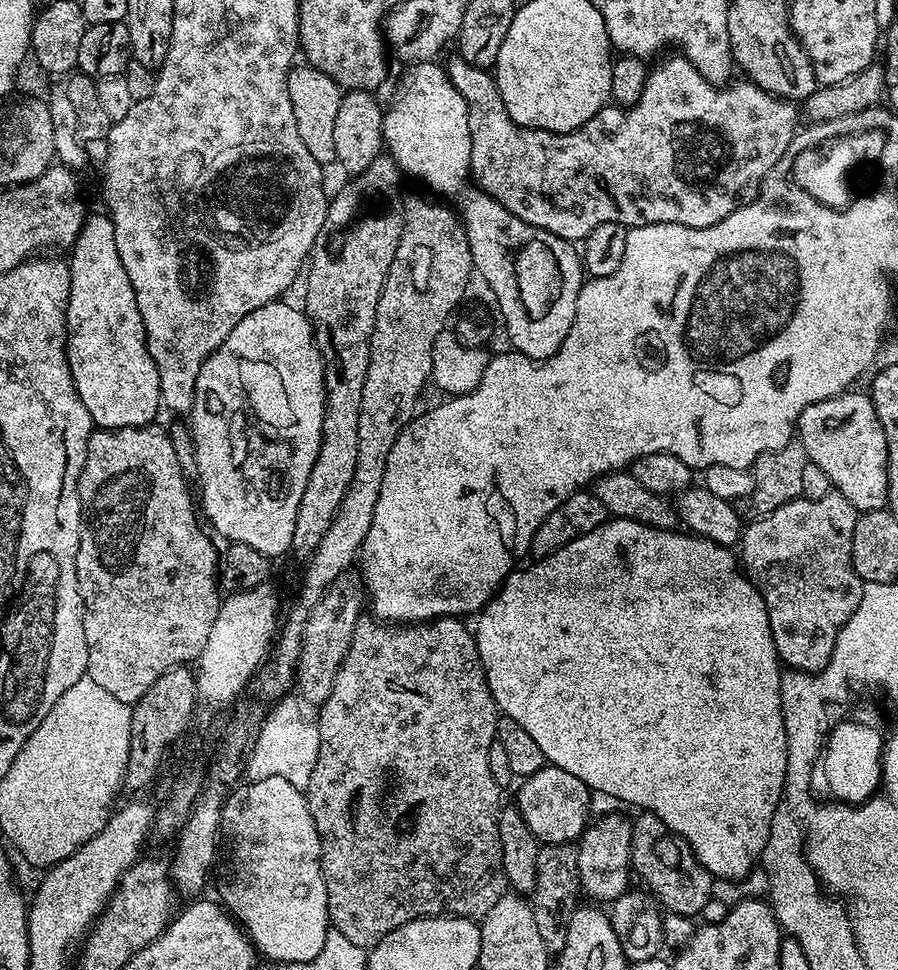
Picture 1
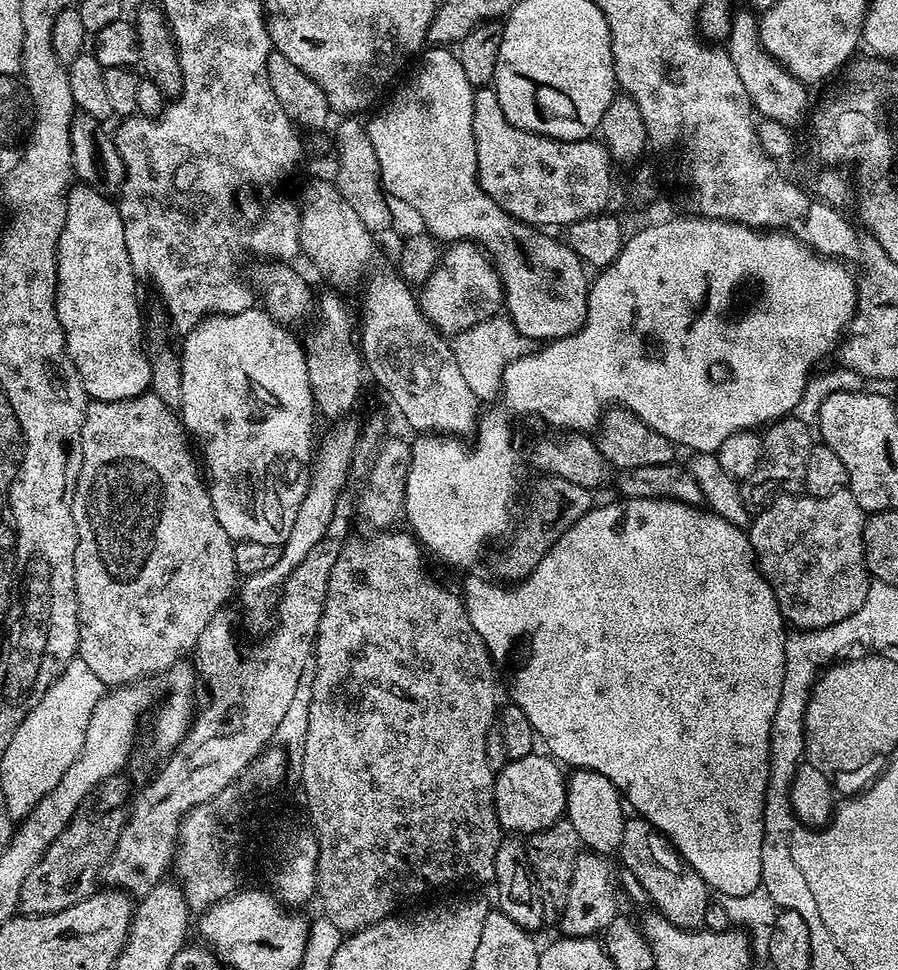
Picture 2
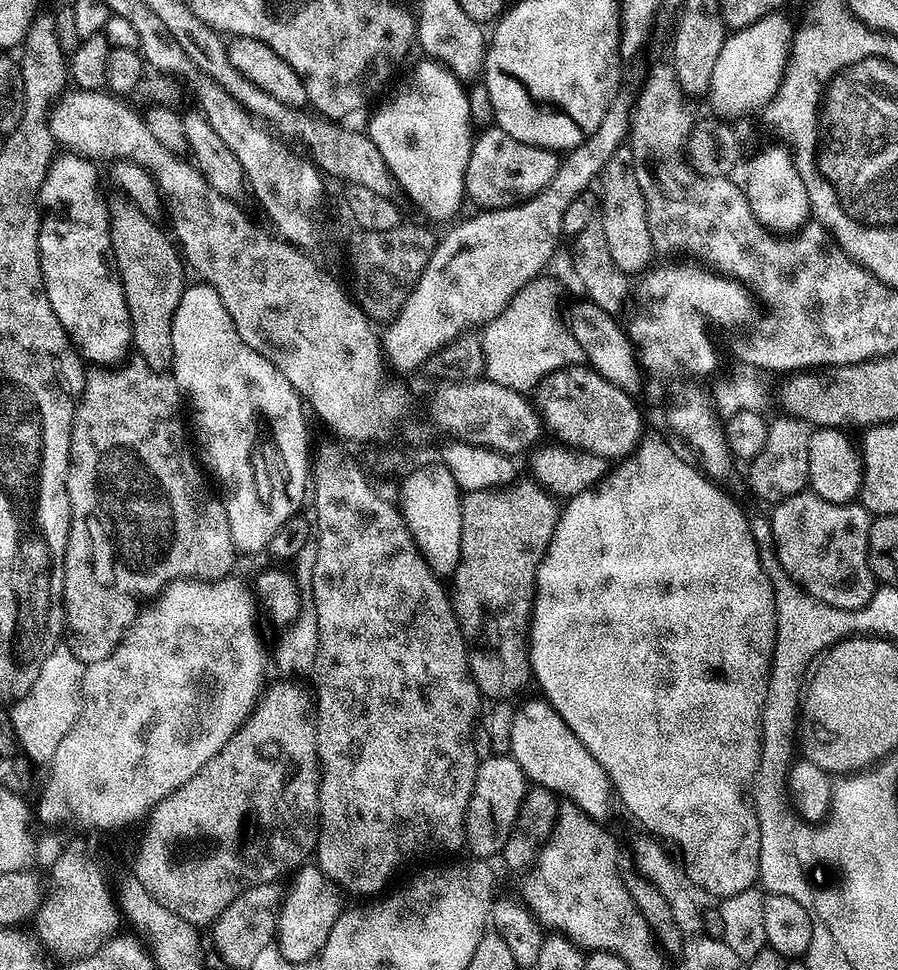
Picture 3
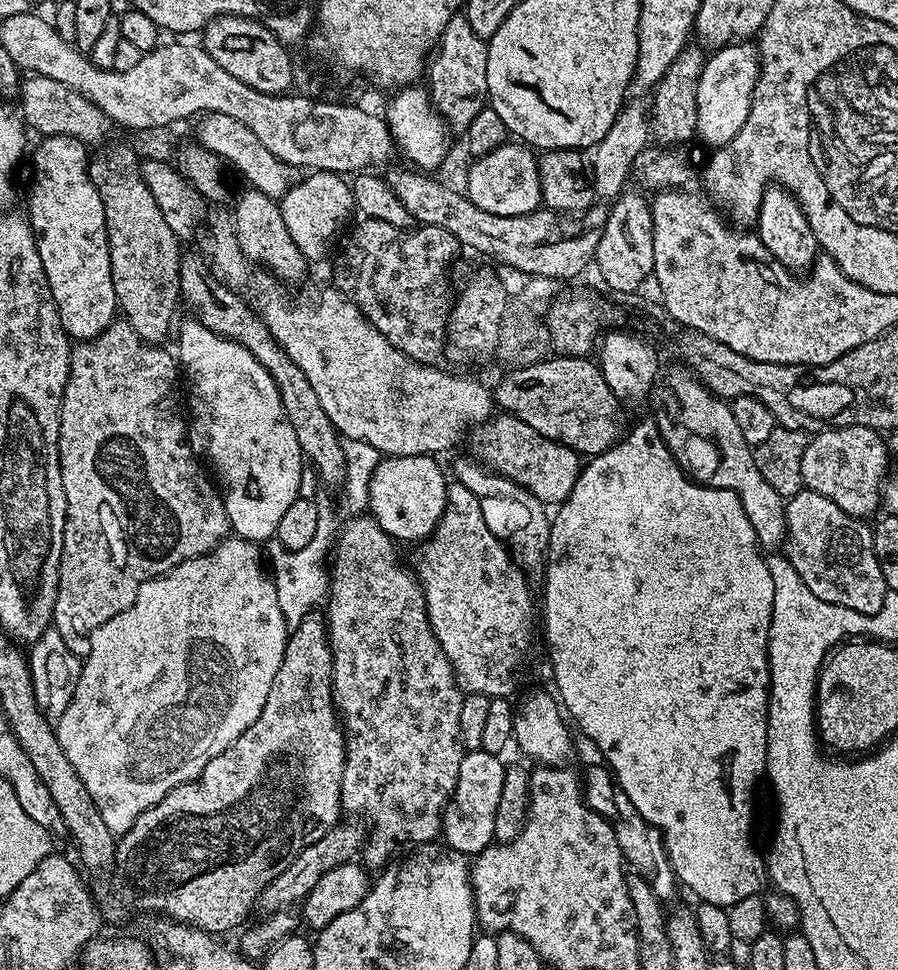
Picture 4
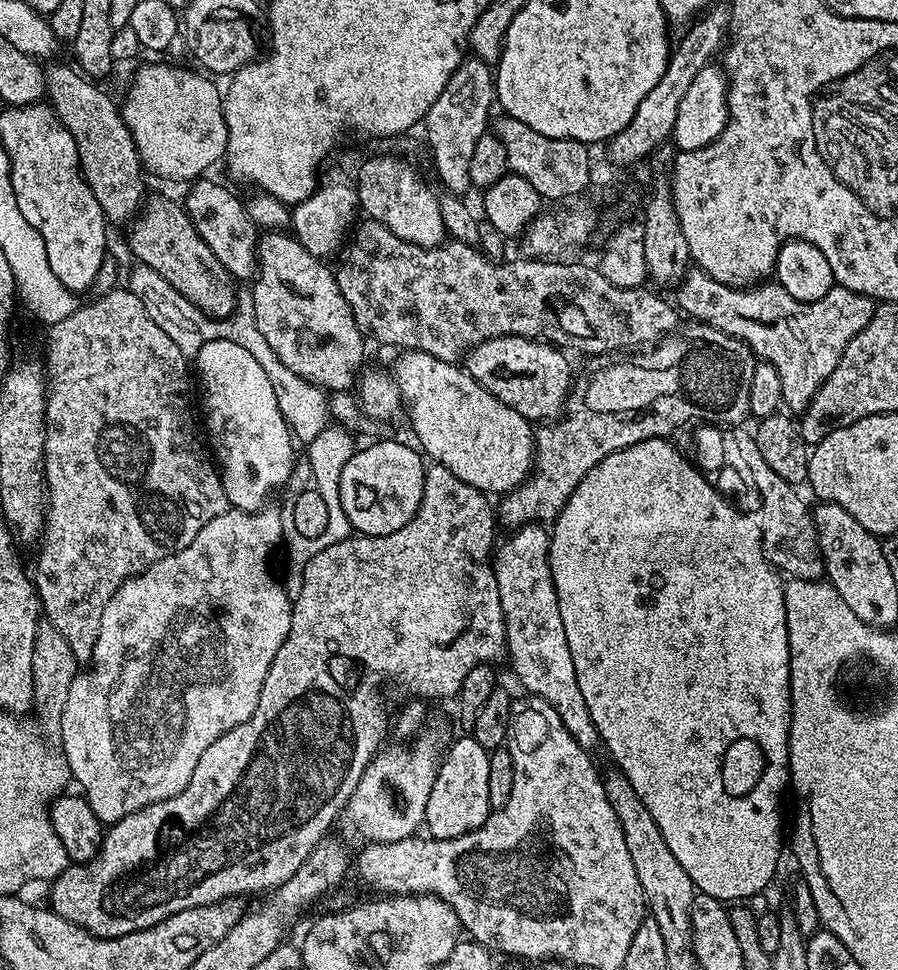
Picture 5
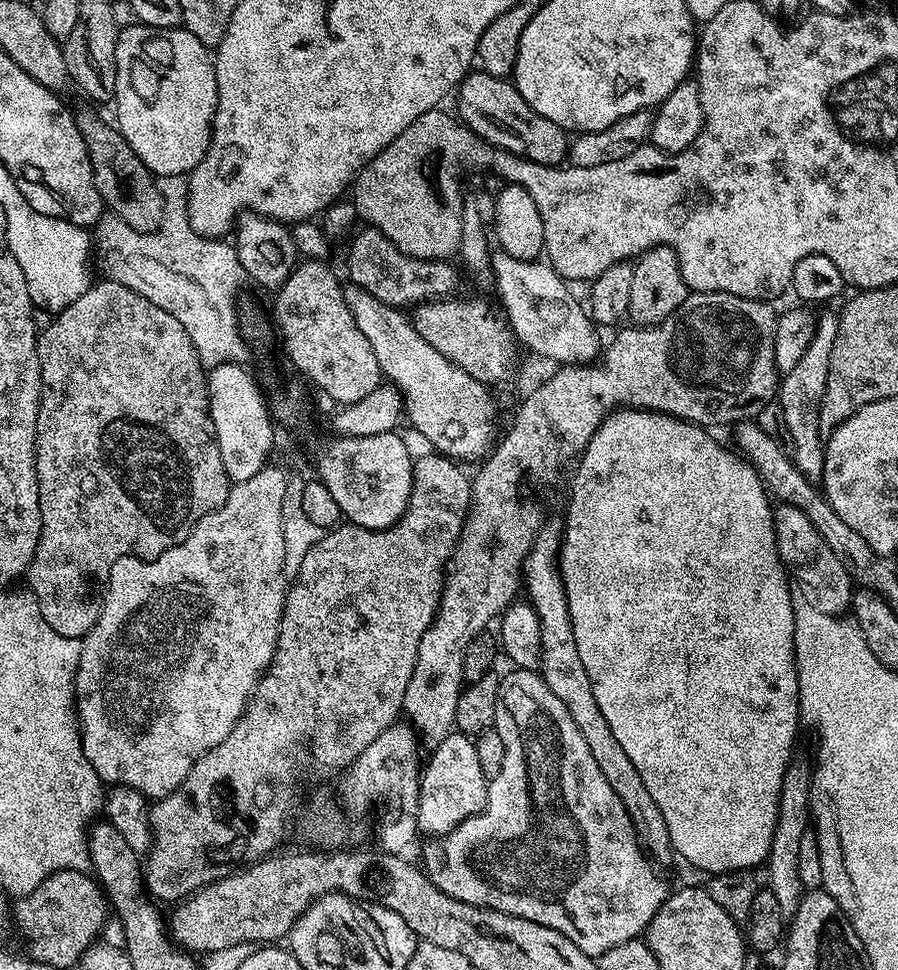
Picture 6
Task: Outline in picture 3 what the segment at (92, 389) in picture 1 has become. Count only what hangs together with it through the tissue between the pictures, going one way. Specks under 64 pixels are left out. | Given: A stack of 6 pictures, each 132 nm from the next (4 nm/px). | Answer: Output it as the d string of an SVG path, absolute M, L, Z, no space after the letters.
M71 150L57 155L53 160L40 191L43 215L40 218L38 246L46 294L52 300L54 314L58 314L58 322L62 322L80 359L92 366L116 366L129 355L127 352L132 348L132 323L130 310L126 306L126 294L119 284L120 275L112 259L109 201L104 200L100 193L100 176L96 173L95 166L97 167L89 157Z

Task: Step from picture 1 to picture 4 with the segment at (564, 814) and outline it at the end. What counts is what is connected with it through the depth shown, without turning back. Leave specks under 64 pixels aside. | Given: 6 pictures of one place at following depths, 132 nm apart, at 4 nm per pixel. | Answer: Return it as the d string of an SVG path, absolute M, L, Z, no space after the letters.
M465 751L462 766L458 770L458 786L454 786L454 794L444 807L442 840L454 852L475 858L482 850L491 848L496 835L494 834L494 814L498 814L498 798L502 798L502 778L504 777L505 761L500 756L489 752Z

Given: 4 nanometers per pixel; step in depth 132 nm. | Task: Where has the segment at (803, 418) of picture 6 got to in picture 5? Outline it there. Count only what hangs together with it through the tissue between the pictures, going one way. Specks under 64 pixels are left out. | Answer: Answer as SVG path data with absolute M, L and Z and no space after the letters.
M699 270L689 271L675 292L675 303L683 315L685 312L693 321L709 324L744 341L763 363L772 364L774 370L778 370L778 378L782 382L782 404L792 414L802 414L807 410L814 394L824 385L826 378L834 374L834 366L838 366L846 346L868 325L877 310L871 296L863 296L839 286L834 286L826 298L818 298L818 302L798 302L798 298L790 298L790 294L786 294L786 290L782 290L782 286L775 282L732 288Z

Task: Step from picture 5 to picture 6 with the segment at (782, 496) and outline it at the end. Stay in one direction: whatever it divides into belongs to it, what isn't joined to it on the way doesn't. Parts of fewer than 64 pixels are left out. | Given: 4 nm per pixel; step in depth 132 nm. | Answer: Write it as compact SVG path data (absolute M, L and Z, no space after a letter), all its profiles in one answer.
M780 504L773 511L775 524L775 544L779 558L795 581L805 589L805 595L812 606L831 616L845 613L854 595L854 578L844 560L838 558L824 542L814 524L805 512L789 504Z

